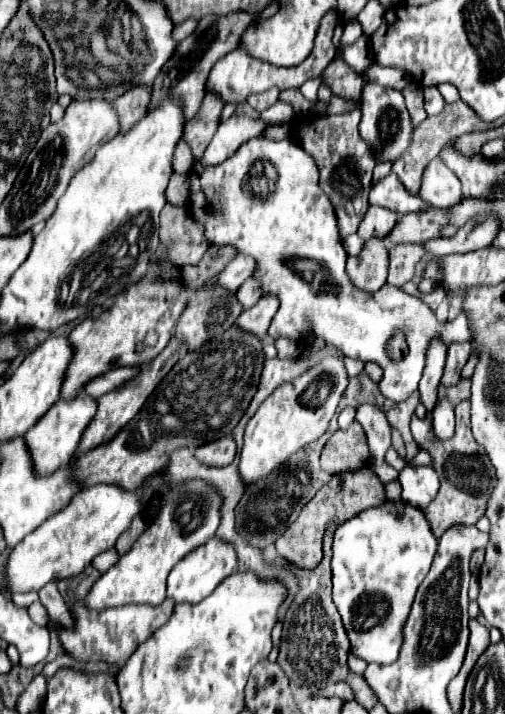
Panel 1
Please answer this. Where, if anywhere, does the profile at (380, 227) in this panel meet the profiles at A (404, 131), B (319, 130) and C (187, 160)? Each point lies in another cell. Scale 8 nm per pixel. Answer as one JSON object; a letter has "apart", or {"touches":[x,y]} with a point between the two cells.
{"A":"apart","B":{"touches":[362,218]},"C":"apart"}

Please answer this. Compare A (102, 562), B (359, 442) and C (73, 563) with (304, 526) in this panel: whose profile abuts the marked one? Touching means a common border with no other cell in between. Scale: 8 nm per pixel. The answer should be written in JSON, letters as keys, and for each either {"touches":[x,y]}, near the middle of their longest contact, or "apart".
{"A":"apart","B":{"touches":[345,470]},"C":"apart"}

